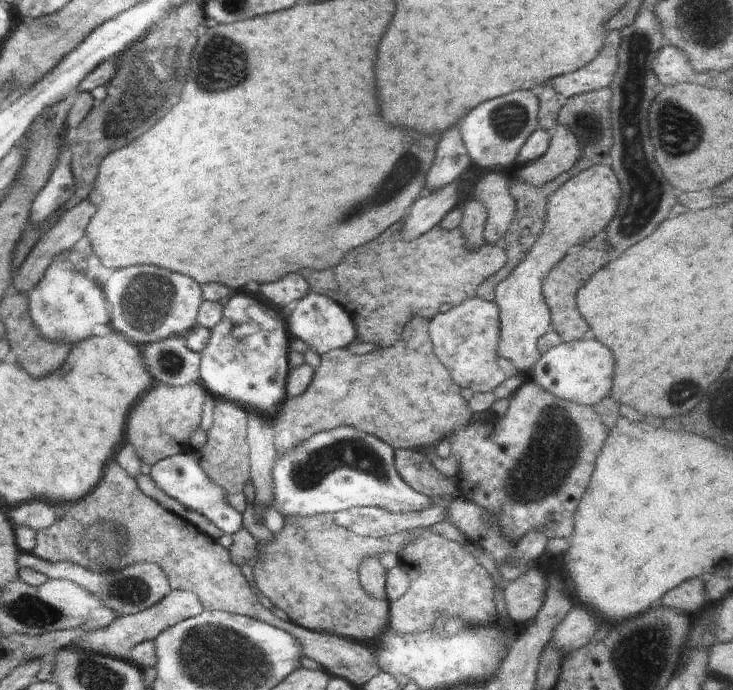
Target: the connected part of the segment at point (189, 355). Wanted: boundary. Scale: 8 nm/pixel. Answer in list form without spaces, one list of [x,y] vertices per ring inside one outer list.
[[[183,336],[144,345],[140,352],[155,383],[184,386],[200,382],[201,356],[186,346]]]

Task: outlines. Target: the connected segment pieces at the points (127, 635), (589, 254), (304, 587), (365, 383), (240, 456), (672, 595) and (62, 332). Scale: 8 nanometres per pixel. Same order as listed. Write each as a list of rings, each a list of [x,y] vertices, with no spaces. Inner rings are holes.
[[[170,591],[160,602],[133,615],[116,617],[108,626],[96,629],[85,634],[85,637],[76,644],[95,653],[128,660],[129,652],[138,643],[152,641],[163,630],[182,622],[183,620],[198,616],[203,611],[199,598],[190,591]]]
[[[597,245],[582,246],[573,249],[564,255],[564,258],[549,272],[549,275],[543,281],[543,295],[545,303],[551,312],[551,329],[554,329],[561,337],[564,343],[570,340],[580,340],[588,332],[588,323],[578,312],[576,292],[583,287],[591,276],[602,268],[612,255],[605,247]]]
[[[330,513],[309,517],[287,516],[282,518],[282,522],[282,530],[272,540],[259,546],[259,558],[252,566],[254,580],[261,594],[267,596],[276,609],[283,610],[287,614],[287,620],[299,627],[316,632],[327,630],[326,634],[363,643],[372,643],[378,639],[383,629],[389,626],[389,601],[387,598],[378,600],[365,592],[359,581],[359,566],[368,557],[380,560],[384,553],[398,554],[414,533],[424,529],[374,538],[354,534],[350,529],[337,525]]]
[[[413,316],[408,321],[408,328],[403,328],[402,340],[392,348],[380,348],[372,354],[356,356],[347,348],[322,353],[320,366],[315,368],[306,392],[288,398],[274,414],[277,456],[285,455],[316,433],[348,424],[376,434],[394,450],[436,447],[455,427],[468,424],[472,415],[469,404],[460,394],[462,388],[455,384],[447,368],[433,353],[432,339],[428,336],[430,323],[431,319]],[[394,362],[398,362],[398,384],[394,384]],[[388,388],[396,392],[392,402],[380,402],[378,394],[386,396]]]
[[[215,398],[212,427],[207,431],[207,441],[201,450],[194,451],[198,464],[210,481],[223,489],[225,501],[240,514],[246,510],[248,501],[244,496],[244,484],[250,482],[250,449],[246,440],[248,412],[239,402]]]
[[[704,576],[692,577],[678,584],[674,590],[666,592],[662,604],[692,615],[704,608],[708,596],[704,586]]]
[[[56,256],[46,269],[40,283],[27,292],[29,296],[29,313],[33,323],[40,329],[41,335],[57,343],[67,343],[67,340],[72,340],[72,338],[88,339],[92,334],[92,324],[86,322],[86,320],[109,320],[108,303],[104,298],[104,292],[96,282],[78,272],[72,264],[73,261],[73,258],[66,260],[64,256]]]

